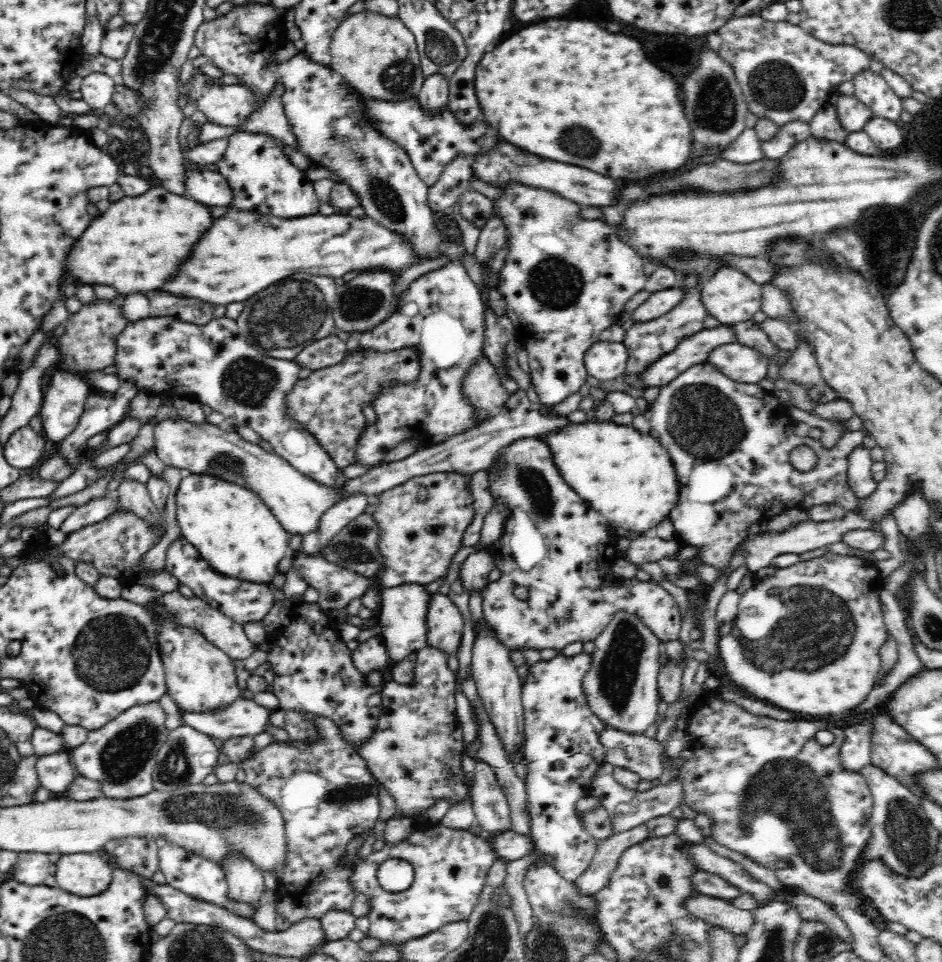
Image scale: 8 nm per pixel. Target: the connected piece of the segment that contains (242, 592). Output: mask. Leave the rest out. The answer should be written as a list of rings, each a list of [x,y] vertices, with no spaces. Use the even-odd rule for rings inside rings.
[[[183,536],[173,542],[167,550],[166,570],[176,576],[182,585],[188,586],[199,599],[206,601],[212,608],[218,609],[237,624],[262,622],[272,606],[272,595],[268,585],[257,582],[244,582],[239,578],[230,578],[216,572]]]

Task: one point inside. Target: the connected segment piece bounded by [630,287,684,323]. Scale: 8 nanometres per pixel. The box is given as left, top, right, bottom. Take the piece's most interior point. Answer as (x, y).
(661, 302)

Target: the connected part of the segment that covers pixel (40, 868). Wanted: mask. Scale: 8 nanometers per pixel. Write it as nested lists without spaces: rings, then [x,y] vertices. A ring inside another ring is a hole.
[[[18,852],[17,862],[12,869],[14,880],[28,886],[43,884],[50,864],[48,855],[42,852]]]

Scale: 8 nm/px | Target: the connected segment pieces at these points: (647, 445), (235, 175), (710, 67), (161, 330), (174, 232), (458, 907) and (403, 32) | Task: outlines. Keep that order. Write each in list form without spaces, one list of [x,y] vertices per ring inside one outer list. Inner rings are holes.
[[[612,420],[607,422],[586,422],[569,424],[562,430],[552,430],[539,437],[548,443],[554,455],[554,463],[564,477],[564,481],[574,489],[581,500],[585,500],[590,508],[598,510],[615,526],[636,533],[652,533],[654,528],[669,518],[670,510],[676,506],[680,498],[680,483],[668,451],[649,433],[643,433],[630,425],[622,426]]]
[[[244,131],[236,132],[233,136],[228,137],[226,153],[222,156],[222,160],[218,160],[215,164],[216,171],[228,180],[234,192],[234,200],[230,204],[232,209],[286,219],[319,214],[320,201],[313,189],[314,182],[307,178],[304,170],[298,170],[291,164],[282,151],[282,143],[274,137]]]
[[[712,49],[701,52],[699,65],[684,80],[682,92],[686,116],[692,128],[691,136],[698,145],[724,151],[747,127],[745,122],[749,110],[733,68]]]
[[[172,316],[144,317],[129,323],[116,341],[117,353],[113,364],[120,382],[131,380],[137,390],[155,392],[162,400],[188,395],[214,408],[225,418],[236,419],[238,424],[258,432],[266,442],[270,442],[278,456],[310,479],[336,487],[341,487],[348,480],[312,432],[287,416],[286,396],[294,388],[296,380],[300,379],[300,365],[294,360],[268,357],[262,350],[248,344],[234,319],[224,316],[197,325]]]
[[[150,187],[142,196],[124,196],[122,199],[112,200],[110,208],[104,214],[93,218],[88,228],[82,232],[82,236],[74,242],[64,262],[64,274],[74,277],[79,285],[110,284],[124,296],[134,292],[156,290],[178,274],[180,264],[188,258],[194,244],[210,230],[214,220],[210,208],[206,205],[172,194],[164,187]]]
[[[435,819],[427,830],[414,831],[400,842],[391,845],[386,843],[381,850],[372,851],[366,858],[356,860],[350,879],[354,891],[364,894],[370,903],[368,936],[378,938],[386,944],[399,945],[411,938],[420,938],[431,934],[448,922],[467,921],[474,905],[478,904],[478,900],[482,896],[486,873],[497,858],[496,851],[484,834],[448,828]],[[390,858],[406,860],[414,867],[412,884],[404,892],[387,892],[378,882],[377,870],[384,860],[390,860]]]
[[[362,10],[340,22],[332,34],[330,66],[363,96],[374,100],[398,102],[417,96],[425,78],[417,51],[415,36],[398,18]]]

